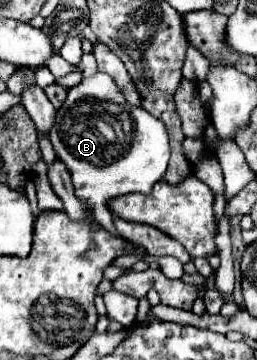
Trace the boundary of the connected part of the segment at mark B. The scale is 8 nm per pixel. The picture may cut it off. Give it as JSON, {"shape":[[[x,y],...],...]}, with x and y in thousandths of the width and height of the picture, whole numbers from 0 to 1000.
{"shape":[[[370,203],[268,247],[191,381],[222,436],[276,481],[300,553],[339,569],[354,603],[424,647],[447,647],[447,636],[424,608],[416,558],[502,536],[572,542],[634,497],[665,425],[634,336],[549,297],[502,292],[416,203]]]}

